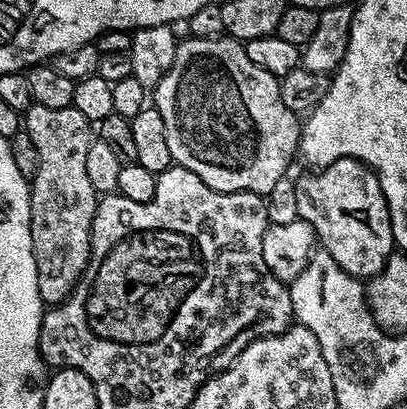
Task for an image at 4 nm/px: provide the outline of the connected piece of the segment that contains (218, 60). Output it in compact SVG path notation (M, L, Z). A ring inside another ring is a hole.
M191 36L179 42L176 46L174 63L170 67L170 71L166 71L166 75L162 75L162 79L156 84L154 107L162 115L162 123L166 123L166 143L170 146L170 155L173 162L181 165L184 169L194 171L194 175L198 175L198 179L202 179L202 183L206 183L206 187L214 187L214 191L269 195L268 193L275 191L276 184L287 175L288 168L292 165L292 160L297 160L300 147L300 131L302 128L301 118L294 111L290 111L290 107L286 107L286 103L280 94L279 80L274 75L270 75L270 71L262 71L262 67L257 67L250 59L250 55L246 55L243 44L230 36Z

